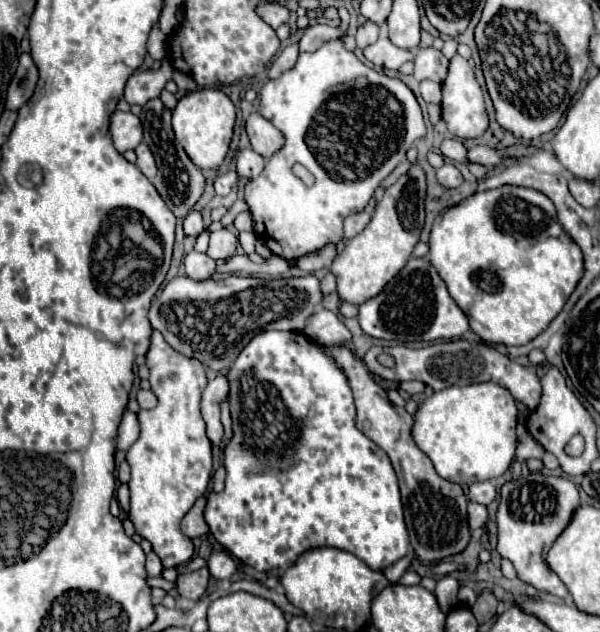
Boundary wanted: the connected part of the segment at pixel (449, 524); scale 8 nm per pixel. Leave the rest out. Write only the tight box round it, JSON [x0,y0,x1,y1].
[322,346,470,564]

